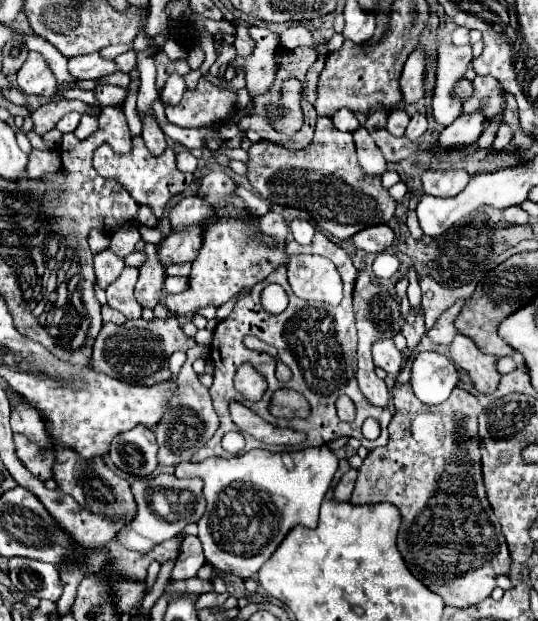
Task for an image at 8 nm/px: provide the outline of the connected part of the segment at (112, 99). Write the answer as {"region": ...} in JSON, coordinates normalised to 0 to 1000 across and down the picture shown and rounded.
{"region":[[[184,137],[177,143],[180,159],[191,166],[191,172],[210,169],[210,166],[225,166],[236,156],[232,140],[214,140],[214,137]]]}

